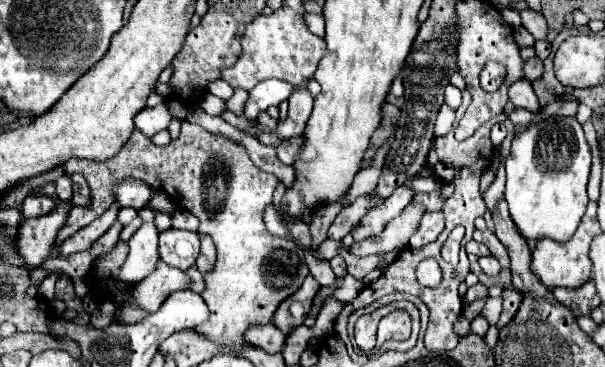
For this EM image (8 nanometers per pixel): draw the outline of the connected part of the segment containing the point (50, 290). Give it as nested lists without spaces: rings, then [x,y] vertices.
[[[50,273],[38,287],[38,297],[46,299],[46,301],[52,301],[54,299],[54,283],[58,281],[60,273]]]

